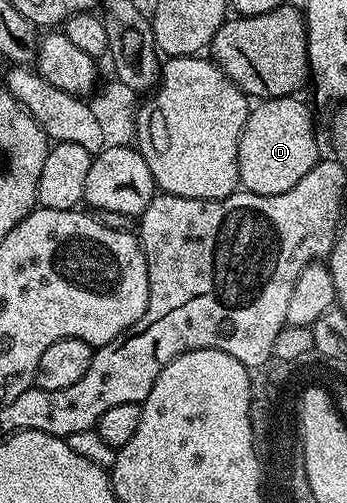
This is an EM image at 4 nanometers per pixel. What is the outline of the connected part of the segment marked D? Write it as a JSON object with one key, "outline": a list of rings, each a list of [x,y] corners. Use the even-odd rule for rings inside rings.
{"outline":[[[301,98],[264,99],[251,106],[250,116],[242,130],[238,142],[238,182],[251,195],[279,195],[288,193],[292,185],[304,177],[320,158],[318,152],[318,135],[314,132],[314,115],[301,103]]]}

